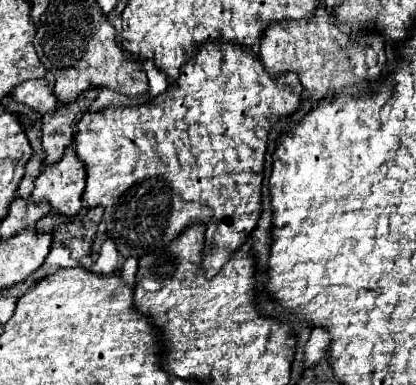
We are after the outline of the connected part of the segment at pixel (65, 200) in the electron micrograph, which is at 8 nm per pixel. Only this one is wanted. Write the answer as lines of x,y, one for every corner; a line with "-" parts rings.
68,150
64,158
50,168
44,168
36,178
32,200
38,204
46,200
60,216
74,218
82,208
82,192
86,186
84,164

